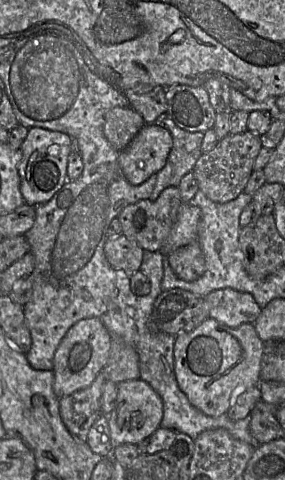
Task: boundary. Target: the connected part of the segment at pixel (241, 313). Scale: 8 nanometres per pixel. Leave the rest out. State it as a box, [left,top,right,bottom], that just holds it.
[204,288,262,328]

